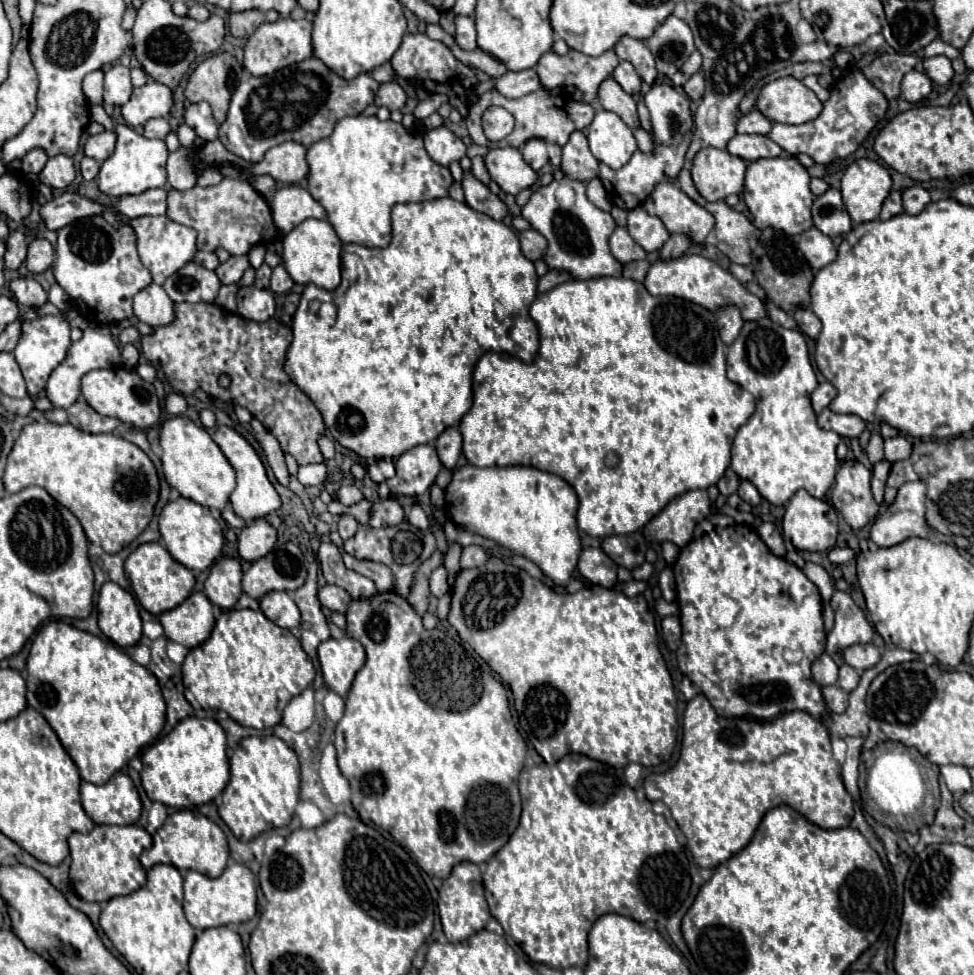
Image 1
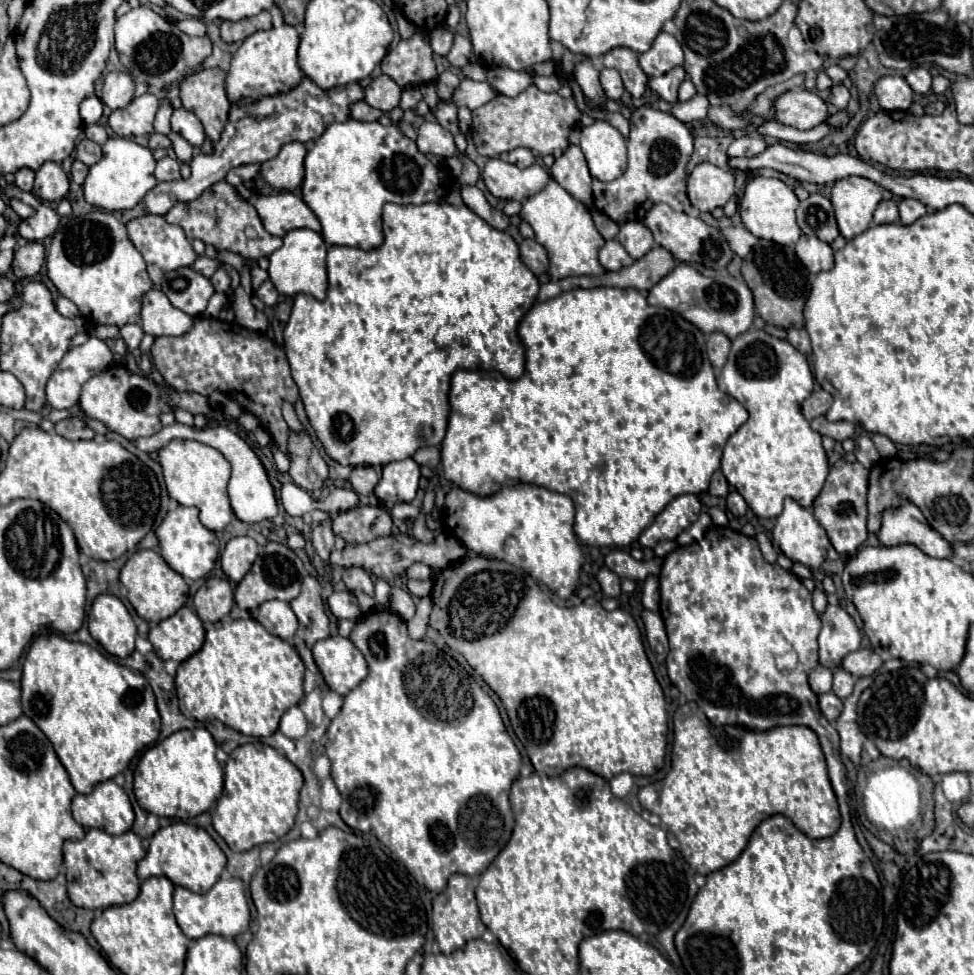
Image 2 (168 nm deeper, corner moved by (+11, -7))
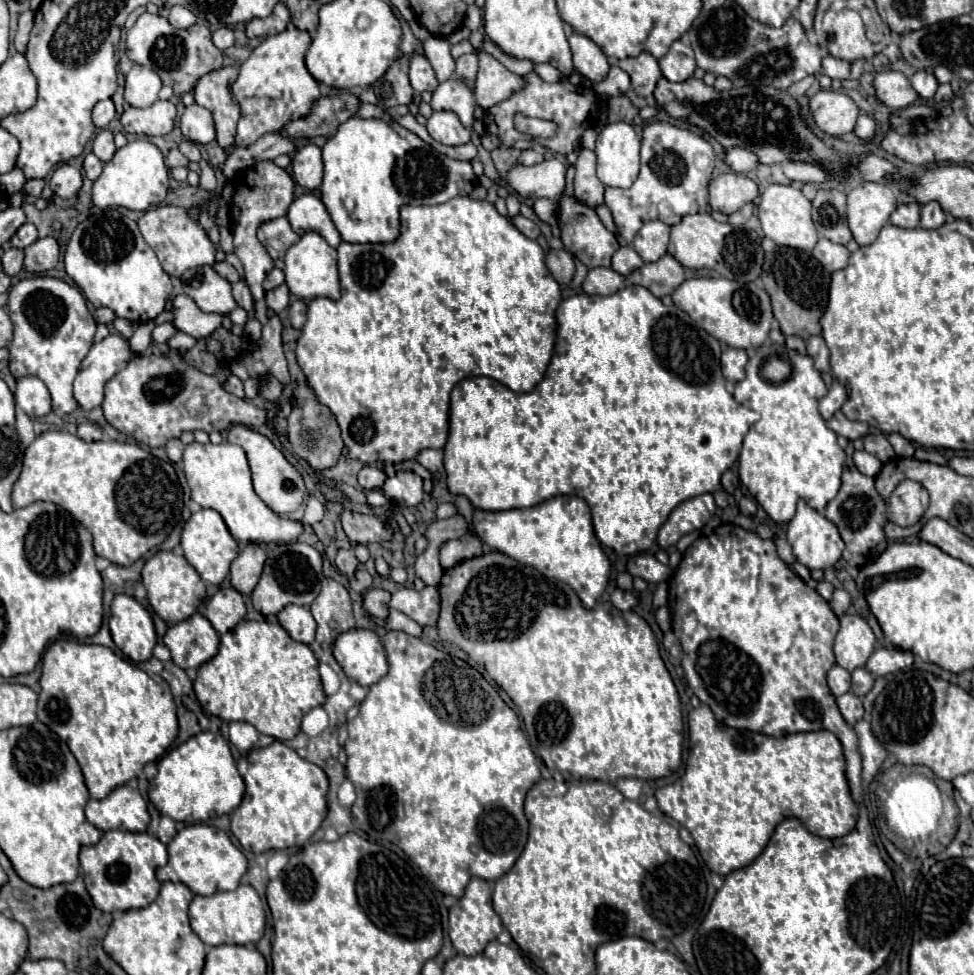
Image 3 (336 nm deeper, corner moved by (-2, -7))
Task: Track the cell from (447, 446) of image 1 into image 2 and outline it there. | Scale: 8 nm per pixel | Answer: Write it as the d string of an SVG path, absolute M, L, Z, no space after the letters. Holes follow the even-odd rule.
M422 447L414 453L414 461L418 465L426 465L430 469L436 469L440 465L440 447Z

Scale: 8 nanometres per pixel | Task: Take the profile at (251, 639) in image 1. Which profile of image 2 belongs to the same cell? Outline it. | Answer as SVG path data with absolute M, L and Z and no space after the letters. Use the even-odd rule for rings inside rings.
M224 619L206 631L206 641L200 651L180 663L175 675L179 708L186 717L196 721L218 719L224 725L252 737L270 737L278 729L282 713L296 705L304 691L304 663L296 649L280 637L270 635L256 619Z

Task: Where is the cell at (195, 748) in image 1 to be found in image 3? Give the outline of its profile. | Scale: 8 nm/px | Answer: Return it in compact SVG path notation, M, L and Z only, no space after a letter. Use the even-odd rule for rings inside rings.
M197 733L183 745L171 749L157 761L157 777L149 789L149 799L161 815L175 821L195 823L217 815L227 815L239 807L245 783L237 771L227 741L217 733Z

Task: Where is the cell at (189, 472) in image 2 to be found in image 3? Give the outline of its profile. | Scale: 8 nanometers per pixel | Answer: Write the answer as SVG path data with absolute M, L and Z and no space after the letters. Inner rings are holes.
M223 441L219 445L213 445L213 443L207 443L207 445L189 443L185 447L183 465L185 465L183 471L185 471L187 483L191 487L191 499L195 503L199 503L201 507L209 507L209 509L215 509L217 513L221 513L227 527L229 527L229 531L231 531L231 535L237 541L241 541L241 543L291 543L303 533L303 523L301 521L295 521L295 519L289 519L289 517L283 517L283 515L275 513L273 509L269 509L267 503L263 503L257 497L257 493L253 491L251 469L249 469L245 451L239 445L233 445L229 441Z

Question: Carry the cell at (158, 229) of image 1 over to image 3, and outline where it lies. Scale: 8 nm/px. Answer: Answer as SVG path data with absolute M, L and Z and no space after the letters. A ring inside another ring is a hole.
M161 205L157 209L145 211L143 217L137 221L139 229L143 233L143 239L151 245L155 251L161 267L171 277L181 277L187 269L199 267L199 265L213 265L215 263L215 245L203 231L203 227L189 217L187 209L173 207L173 205Z

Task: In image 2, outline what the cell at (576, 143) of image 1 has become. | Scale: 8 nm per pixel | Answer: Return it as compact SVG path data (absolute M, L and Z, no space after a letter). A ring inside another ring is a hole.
M568 145L568 149L550 167L550 175L572 197L578 197L578 201L586 205L592 203L592 175L578 145Z

